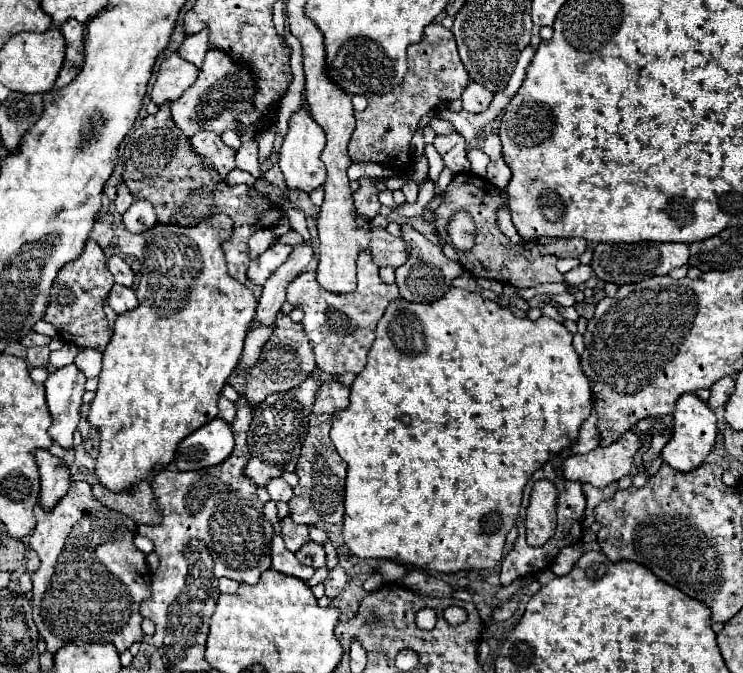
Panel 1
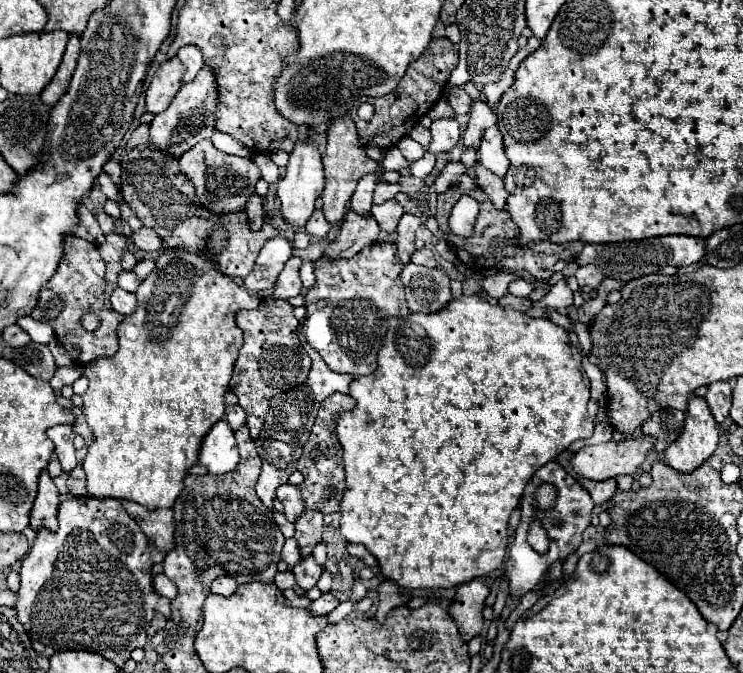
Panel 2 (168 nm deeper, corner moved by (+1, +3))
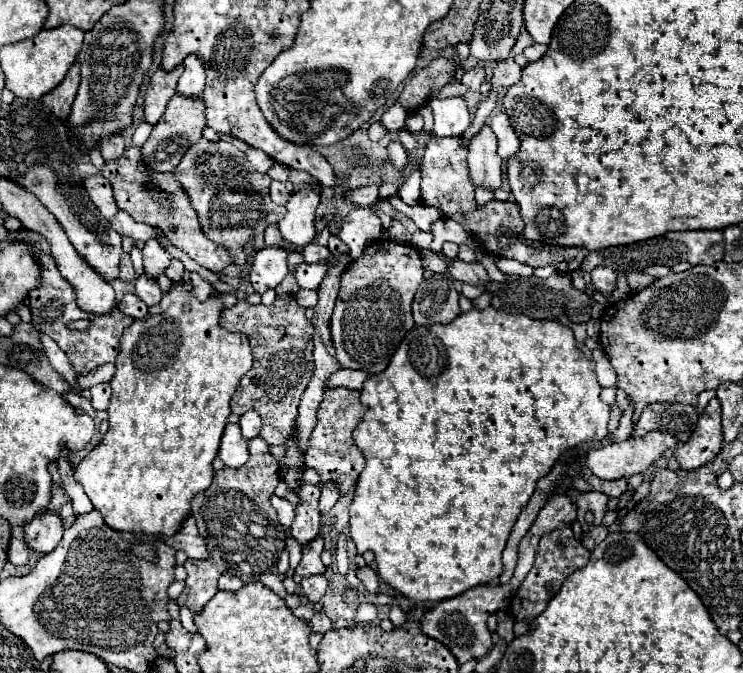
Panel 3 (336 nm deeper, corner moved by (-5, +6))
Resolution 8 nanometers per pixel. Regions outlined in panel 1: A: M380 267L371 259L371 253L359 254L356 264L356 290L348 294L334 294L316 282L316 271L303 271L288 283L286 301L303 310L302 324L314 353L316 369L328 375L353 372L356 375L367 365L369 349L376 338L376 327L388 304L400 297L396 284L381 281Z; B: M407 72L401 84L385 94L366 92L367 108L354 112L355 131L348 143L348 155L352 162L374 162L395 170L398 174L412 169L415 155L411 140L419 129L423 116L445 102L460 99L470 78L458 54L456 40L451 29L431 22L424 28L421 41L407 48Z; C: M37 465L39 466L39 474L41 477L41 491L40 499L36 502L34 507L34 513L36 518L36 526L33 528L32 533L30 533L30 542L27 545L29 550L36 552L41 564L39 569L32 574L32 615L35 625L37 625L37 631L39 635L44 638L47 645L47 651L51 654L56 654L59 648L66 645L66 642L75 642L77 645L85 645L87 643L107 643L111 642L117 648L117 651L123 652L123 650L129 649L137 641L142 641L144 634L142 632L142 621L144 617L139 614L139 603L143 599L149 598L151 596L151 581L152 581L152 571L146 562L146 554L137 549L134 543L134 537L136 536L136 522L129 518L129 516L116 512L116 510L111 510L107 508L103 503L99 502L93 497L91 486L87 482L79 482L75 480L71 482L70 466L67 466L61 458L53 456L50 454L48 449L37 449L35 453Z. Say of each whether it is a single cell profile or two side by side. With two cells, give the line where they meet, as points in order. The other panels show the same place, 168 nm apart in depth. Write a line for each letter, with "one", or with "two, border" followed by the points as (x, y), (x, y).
A: one
B: one
C: two, border (70, 481), (67, 491), (53, 507), (44, 509), (40, 505), (39, 500)

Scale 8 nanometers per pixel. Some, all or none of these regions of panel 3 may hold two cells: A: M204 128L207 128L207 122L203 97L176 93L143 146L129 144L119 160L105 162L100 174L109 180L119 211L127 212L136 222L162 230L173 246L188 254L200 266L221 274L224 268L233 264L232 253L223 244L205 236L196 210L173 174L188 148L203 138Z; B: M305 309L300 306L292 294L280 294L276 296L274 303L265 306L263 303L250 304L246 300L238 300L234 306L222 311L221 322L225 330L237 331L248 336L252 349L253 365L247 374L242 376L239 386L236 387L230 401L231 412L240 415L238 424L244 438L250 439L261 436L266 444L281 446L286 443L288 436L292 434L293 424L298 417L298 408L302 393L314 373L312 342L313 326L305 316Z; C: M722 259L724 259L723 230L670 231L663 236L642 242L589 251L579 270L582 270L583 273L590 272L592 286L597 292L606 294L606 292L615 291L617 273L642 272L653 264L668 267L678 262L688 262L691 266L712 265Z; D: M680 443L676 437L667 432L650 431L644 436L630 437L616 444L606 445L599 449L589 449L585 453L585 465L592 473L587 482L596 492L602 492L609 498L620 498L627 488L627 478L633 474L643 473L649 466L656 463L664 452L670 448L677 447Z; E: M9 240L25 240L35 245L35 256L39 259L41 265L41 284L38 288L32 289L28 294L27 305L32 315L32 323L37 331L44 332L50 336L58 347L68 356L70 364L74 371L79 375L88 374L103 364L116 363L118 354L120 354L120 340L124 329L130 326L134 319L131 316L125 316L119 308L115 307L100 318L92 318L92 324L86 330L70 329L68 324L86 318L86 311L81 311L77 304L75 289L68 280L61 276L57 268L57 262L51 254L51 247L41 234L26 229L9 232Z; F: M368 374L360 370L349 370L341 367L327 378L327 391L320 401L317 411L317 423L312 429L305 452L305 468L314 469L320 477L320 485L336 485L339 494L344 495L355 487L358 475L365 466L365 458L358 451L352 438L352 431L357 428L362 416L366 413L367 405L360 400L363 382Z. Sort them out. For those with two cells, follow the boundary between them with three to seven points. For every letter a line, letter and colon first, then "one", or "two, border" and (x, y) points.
A: two, border (141, 147), (142, 159), (153, 170), (172, 172)
B: two, border (240, 415), (244, 411), (255, 411), (260, 419), (259, 434)
C: two, border (589, 271), (596, 266), (607, 265), (617, 272)
D: two, border (592, 475), (609, 480), (619, 477), (626, 479)
E: one
F: two, border (327, 388), (340, 386), (360, 391)

